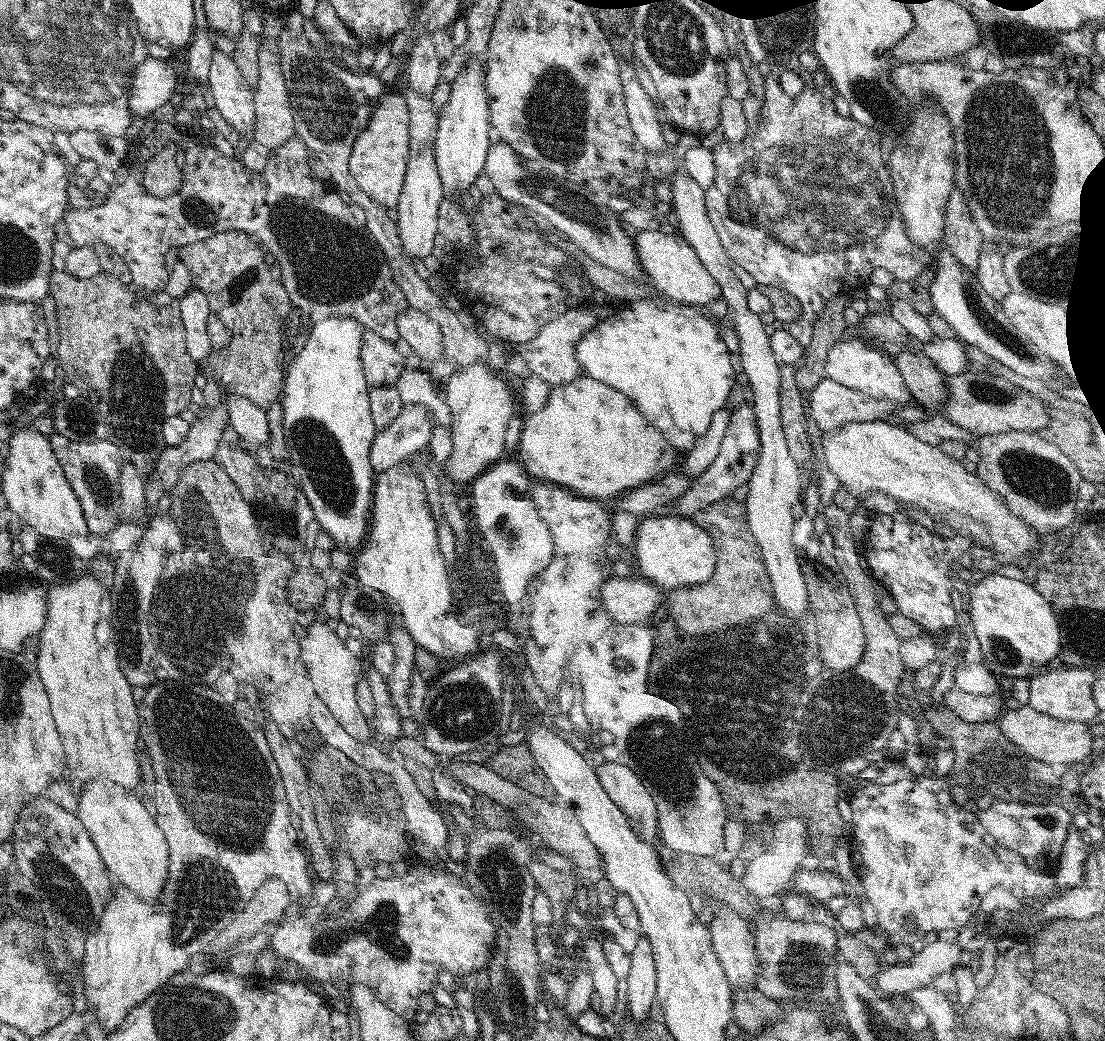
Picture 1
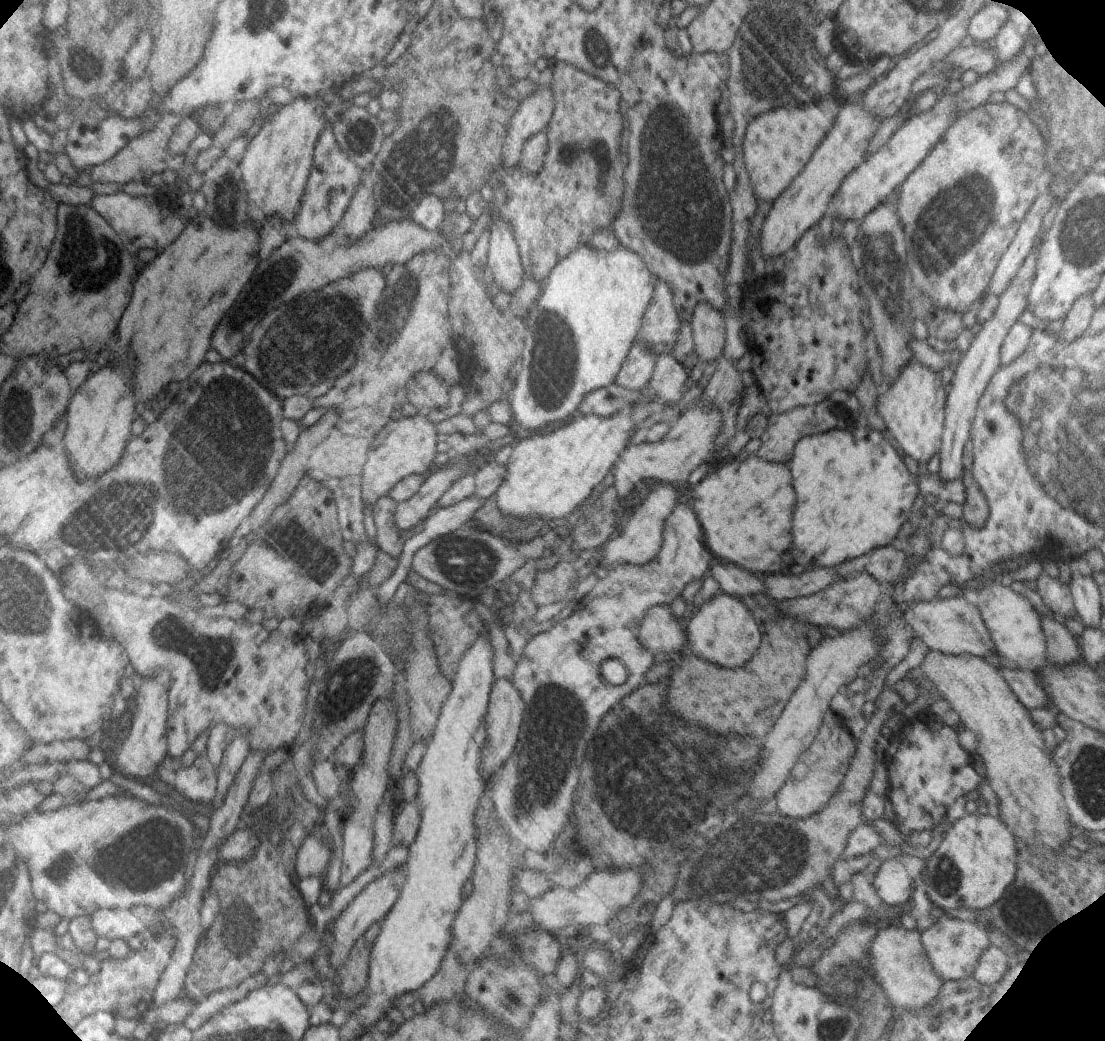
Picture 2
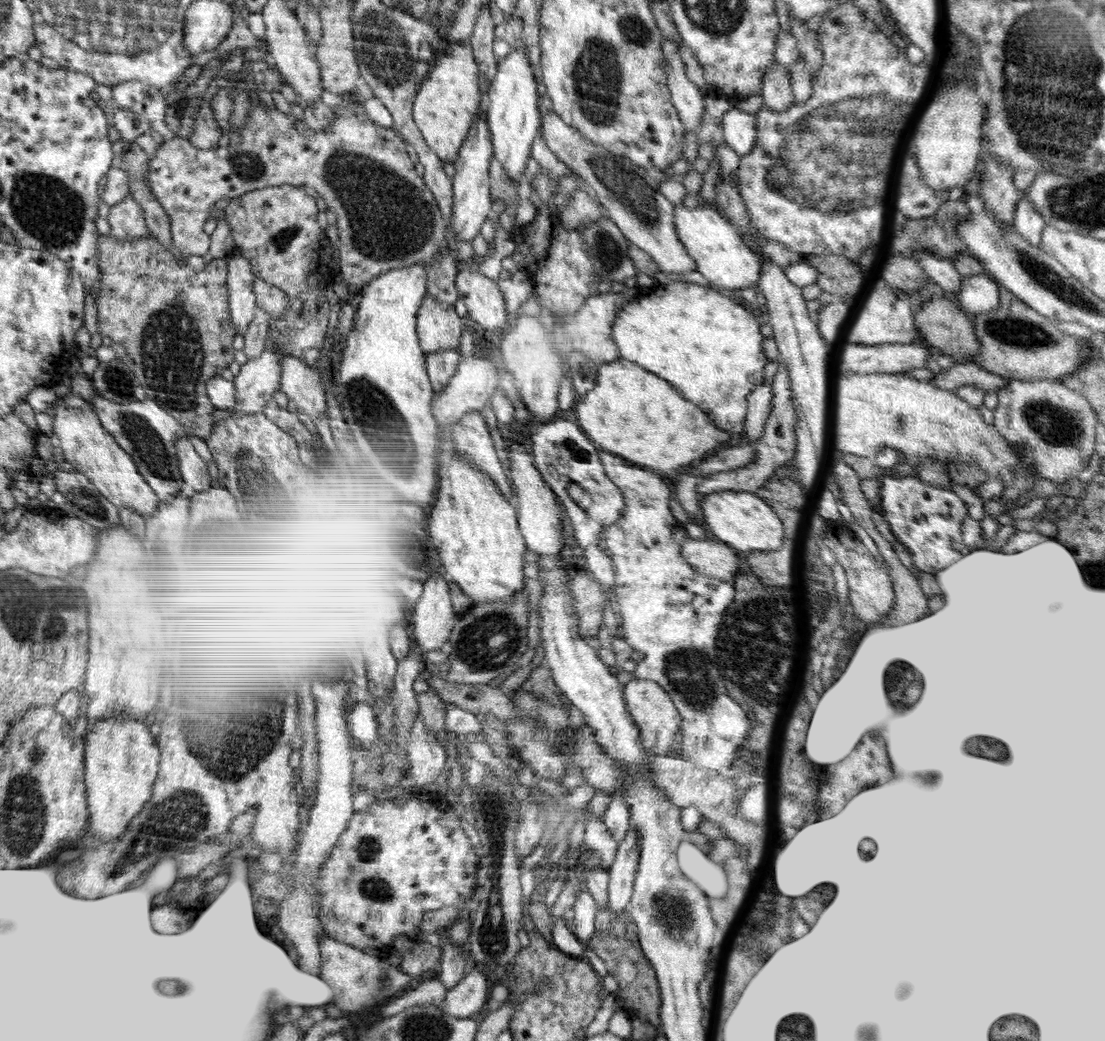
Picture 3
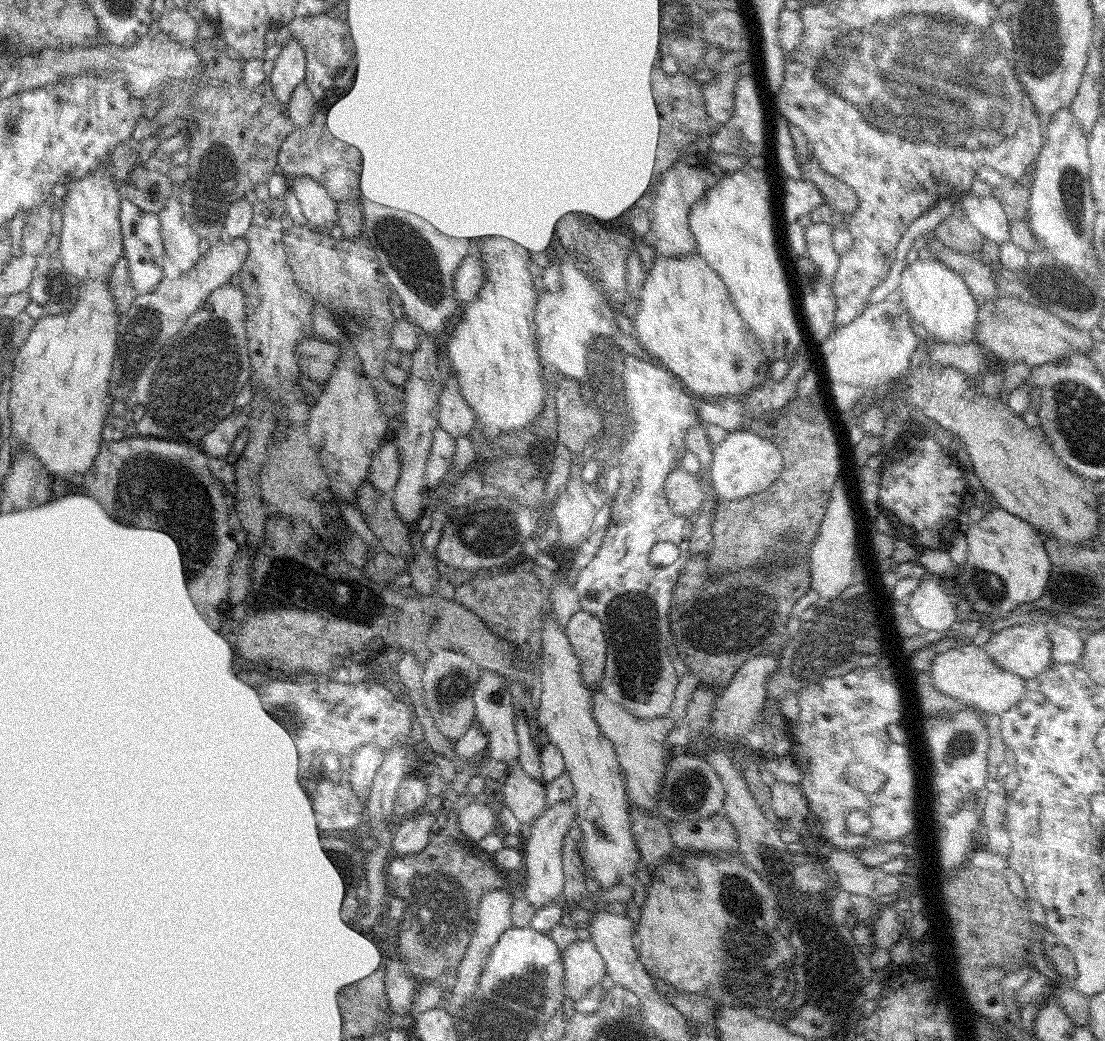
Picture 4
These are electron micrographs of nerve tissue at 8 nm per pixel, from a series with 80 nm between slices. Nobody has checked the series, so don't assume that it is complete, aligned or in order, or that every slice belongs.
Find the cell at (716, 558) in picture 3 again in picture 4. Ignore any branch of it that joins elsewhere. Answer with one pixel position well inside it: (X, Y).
(682, 486)

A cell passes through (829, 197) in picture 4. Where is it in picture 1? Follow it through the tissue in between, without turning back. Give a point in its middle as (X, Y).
(787, 308)

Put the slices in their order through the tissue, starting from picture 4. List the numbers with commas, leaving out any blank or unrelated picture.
4, 2, 1, 3

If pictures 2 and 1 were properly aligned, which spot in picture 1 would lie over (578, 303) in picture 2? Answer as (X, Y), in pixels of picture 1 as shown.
(309, 394)

